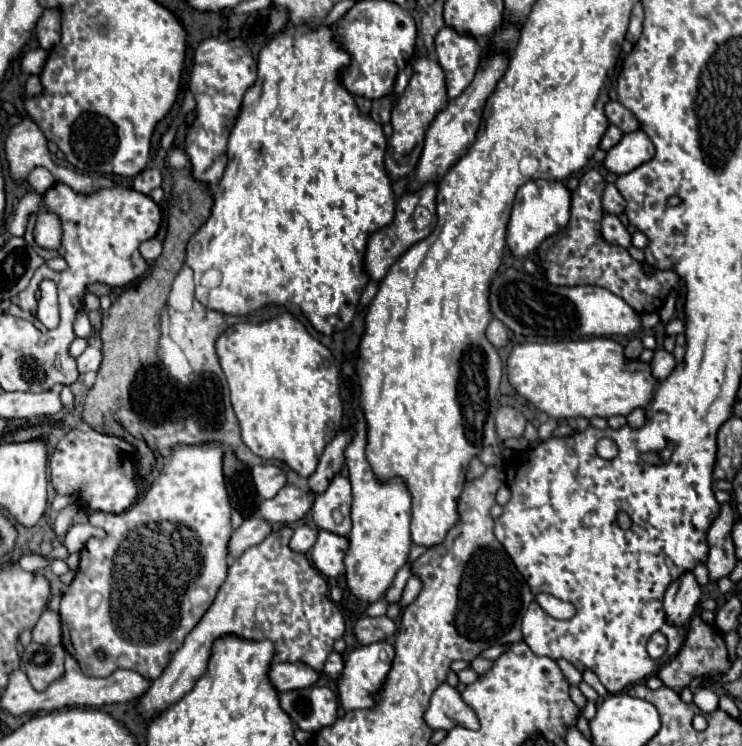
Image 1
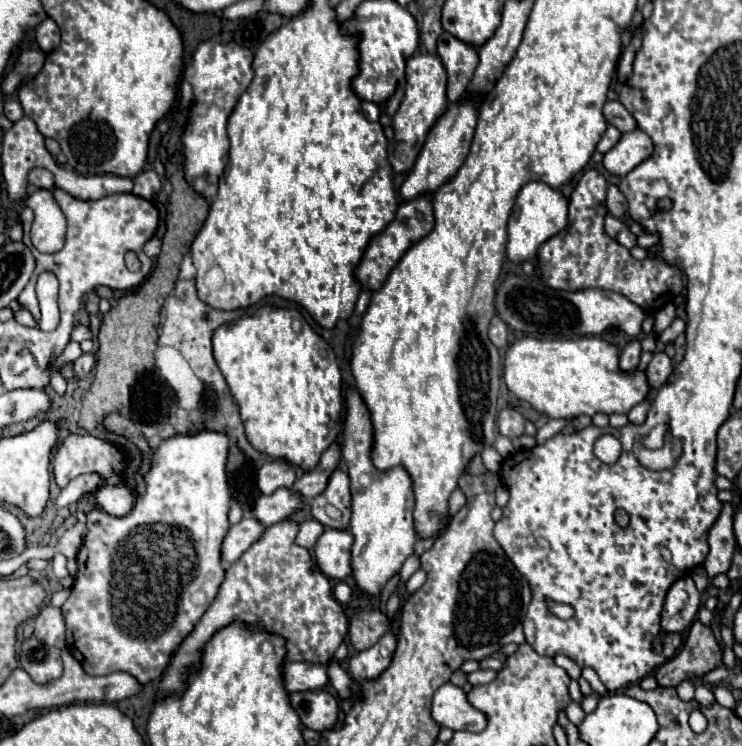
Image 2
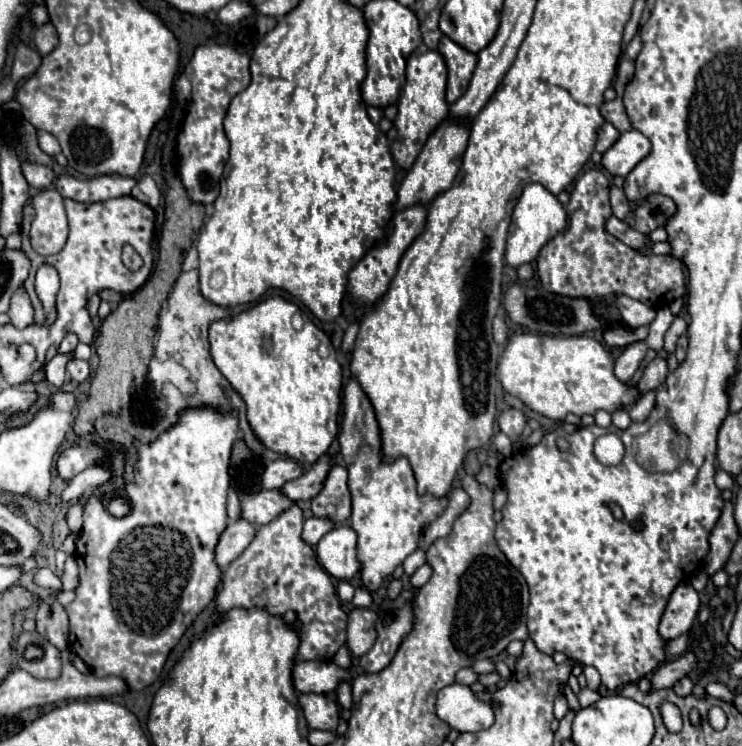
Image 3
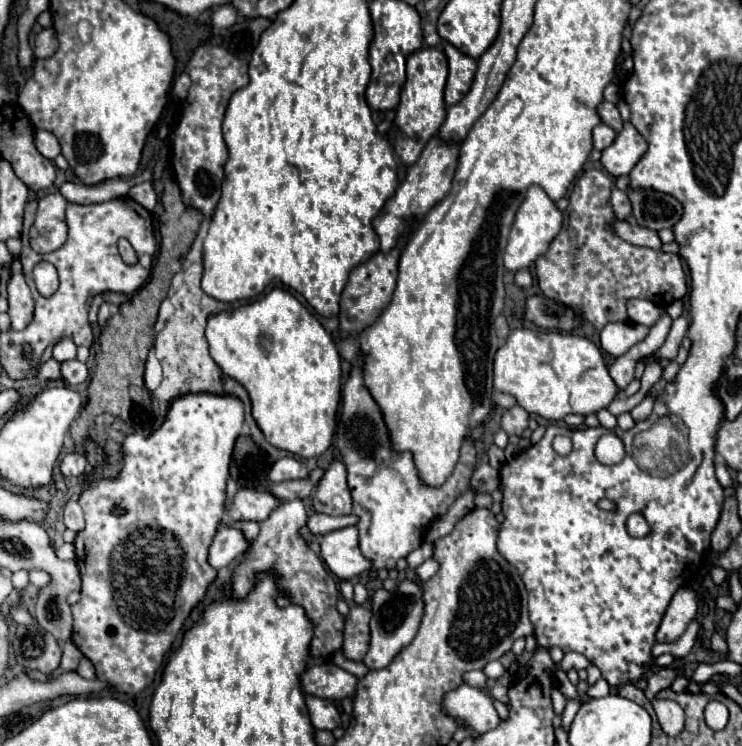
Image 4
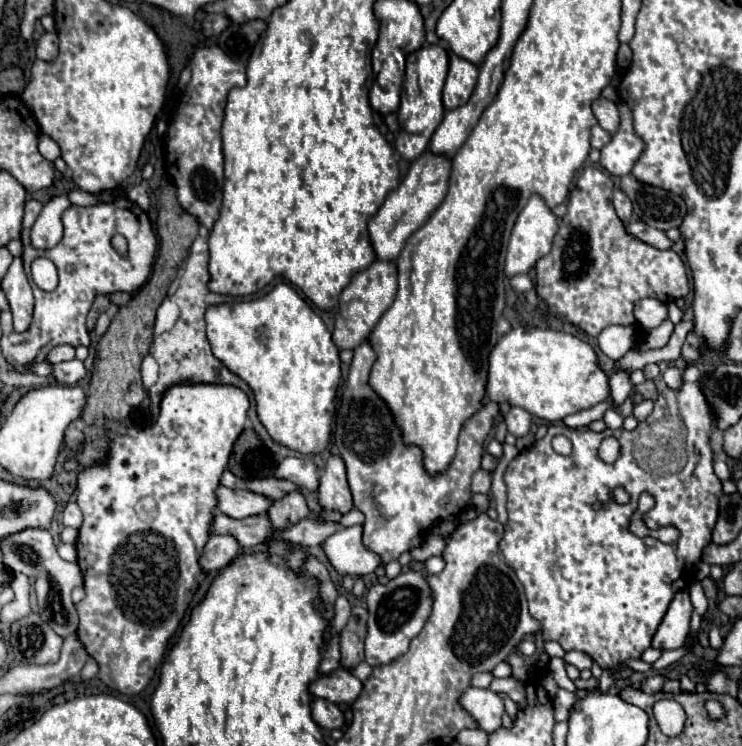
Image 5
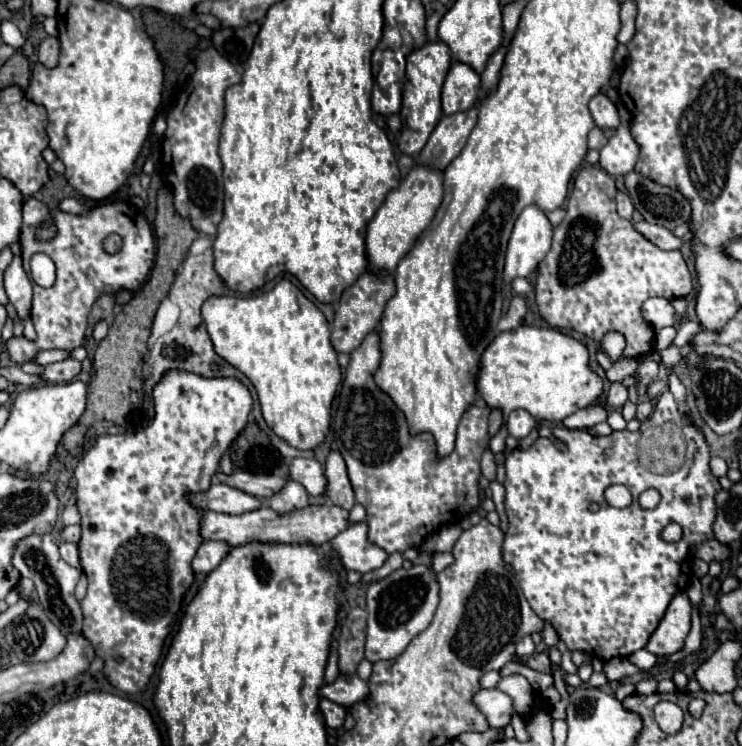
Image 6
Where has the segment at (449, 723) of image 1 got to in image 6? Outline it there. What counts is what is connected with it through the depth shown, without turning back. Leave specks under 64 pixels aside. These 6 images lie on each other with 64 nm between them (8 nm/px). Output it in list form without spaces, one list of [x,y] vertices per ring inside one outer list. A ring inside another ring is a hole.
[[[496,688],[492,690],[478,690],[472,696],[472,704],[476,704],[476,708],[486,716],[490,728],[504,728],[510,722],[510,714],[514,710],[512,706],[512,698]]]

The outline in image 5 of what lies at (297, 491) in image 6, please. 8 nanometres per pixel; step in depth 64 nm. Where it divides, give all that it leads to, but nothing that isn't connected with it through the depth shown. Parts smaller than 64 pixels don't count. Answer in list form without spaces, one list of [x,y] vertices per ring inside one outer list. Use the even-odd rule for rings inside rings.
[[[292,492],[280,500],[274,500],[274,504],[268,510],[268,520],[272,524],[272,530],[280,532],[300,520],[304,520],[310,514],[304,494]]]

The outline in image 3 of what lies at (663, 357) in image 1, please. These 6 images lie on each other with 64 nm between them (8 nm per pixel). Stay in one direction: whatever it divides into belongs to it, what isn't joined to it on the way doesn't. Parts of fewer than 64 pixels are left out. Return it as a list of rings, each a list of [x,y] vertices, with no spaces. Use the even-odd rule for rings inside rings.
[[[656,356],[656,358],[644,368],[644,376],[640,378],[640,384],[638,384],[640,394],[644,394],[644,392],[648,392],[648,390],[656,390],[660,384],[664,384],[666,376],[668,376],[668,362],[666,362],[666,358]]]

